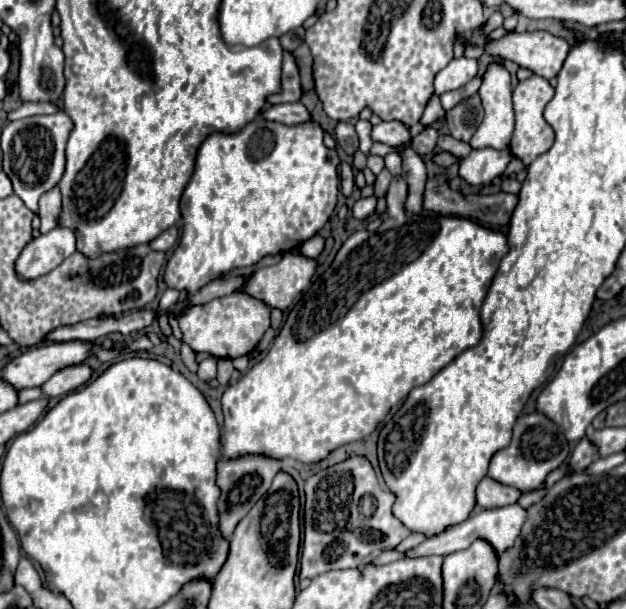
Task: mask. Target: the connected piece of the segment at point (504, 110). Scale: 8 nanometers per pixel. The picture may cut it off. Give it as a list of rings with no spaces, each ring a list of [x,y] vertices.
[[[489,64],[487,66],[487,70],[481,76],[479,96],[483,102],[484,118],[469,142],[470,146],[472,149],[485,147],[496,150],[508,149],[513,126],[515,126],[515,116],[513,116],[513,106],[511,106],[511,76],[503,64]]]

